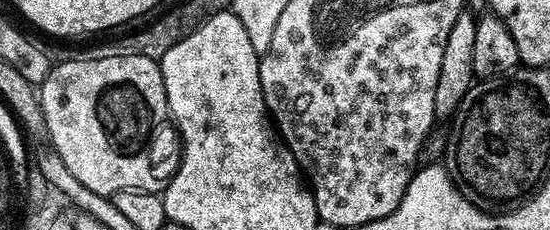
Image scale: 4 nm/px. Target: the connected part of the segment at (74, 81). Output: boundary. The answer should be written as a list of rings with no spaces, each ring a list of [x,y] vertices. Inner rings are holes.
[[[109,56],[108,58],[92,58],[80,62],[64,62],[55,64],[50,69],[48,78],[40,86],[40,99],[44,110],[44,122],[46,123],[46,136],[50,140],[49,147],[72,170],[72,174],[78,181],[84,182],[88,190],[96,190],[96,194],[113,197],[115,192],[135,188],[145,192],[161,193],[170,183],[174,172],[180,163],[180,137],[178,129],[171,117],[168,98],[164,90],[164,78],[159,61],[147,56]]]

